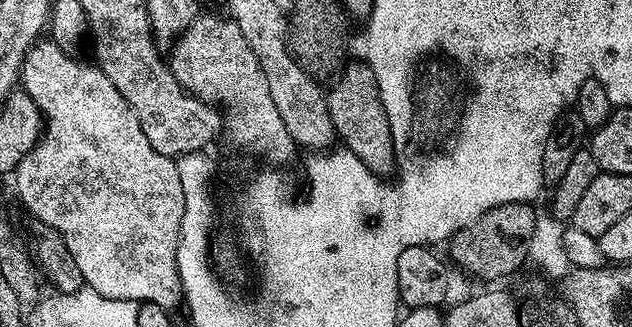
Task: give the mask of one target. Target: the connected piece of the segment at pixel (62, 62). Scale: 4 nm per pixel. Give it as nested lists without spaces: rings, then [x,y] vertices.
[[[41,39],[34,44],[25,56],[25,62],[21,64],[20,88],[38,105],[38,111],[44,117],[44,132],[35,143],[33,150],[23,157],[16,167],[17,193],[21,196],[22,203],[33,212],[32,216],[36,220],[55,227],[55,231],[63,235],[63,243],[67,243],[67,251],[71,251],[71,256],[75,258],[79,271],[83,271],[83,279],[88,288],[99,291],[99,295],[107,295],[107,299],[127,299],[138,303],[150,301],[164,309],[176,310],[176,305],[180,306],[183,301],[182,273],[177,269],[177,244],[183,223],[183,183],[179,183],[177,162],[167,155],[159,155],[159,151],[151,147],[147,135],[143,135],[143,127],[139,127],[137,112],[129,106],[127,99],[123,99],[123,95],[119,95],[115,83],[107,79],[105,72],[96,64],[84,65],[75,58],[73,53],[63,52],[52,39]]]

